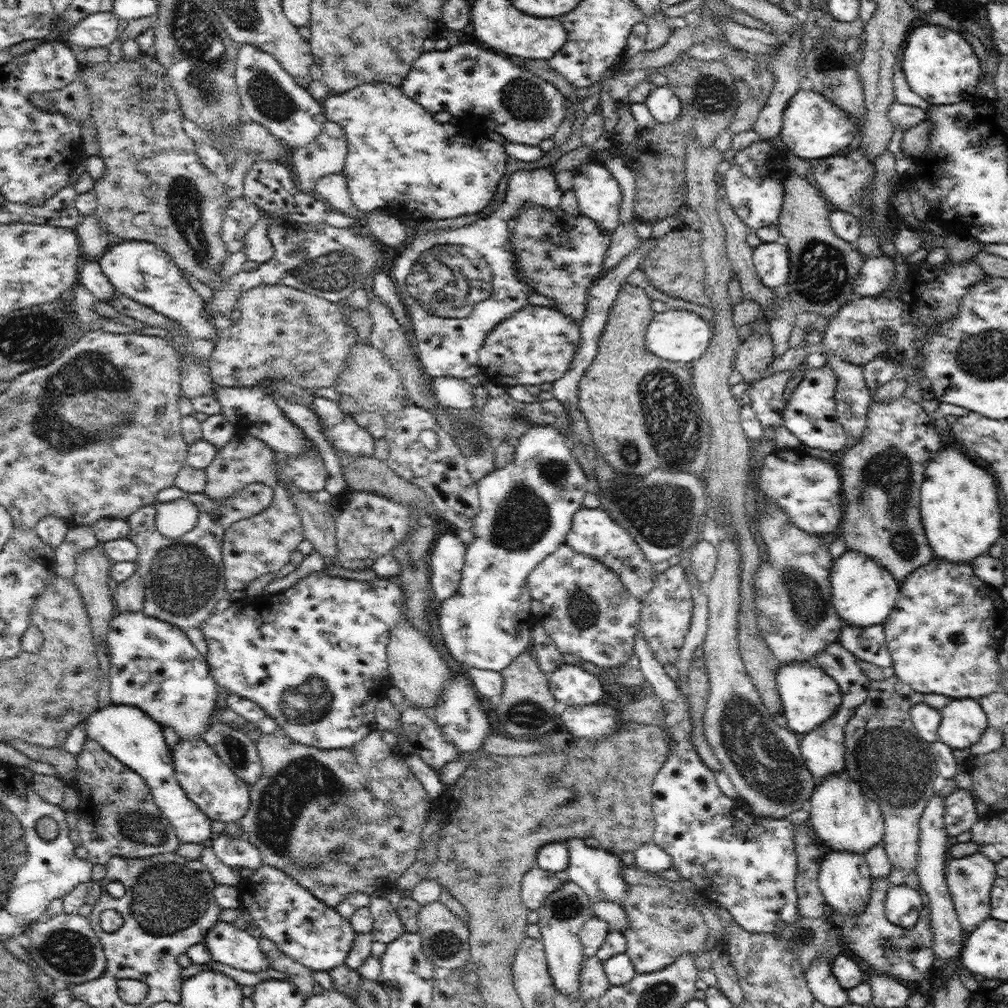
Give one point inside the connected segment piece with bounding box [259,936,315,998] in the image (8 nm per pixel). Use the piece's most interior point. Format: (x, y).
(301, 976)

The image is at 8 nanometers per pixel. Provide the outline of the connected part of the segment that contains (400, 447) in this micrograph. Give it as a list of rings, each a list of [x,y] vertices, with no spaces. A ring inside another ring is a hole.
[[[406,406],[400,414],[388,414],[385,417],[386,434],[390,452],[387,465],[400,478],[410,482],[416,488],[423,490],[431,501],[431,508],[442,515],[448,522],[454,524],[456,530],[472,530],[474,516],[479,510],[479,492],[477,482],[467,469],[465,455],[456,444],[453,435],[446,433],[430,411],[413,406]],[[435,430],[438,434],[438,448],[428,450],[418,440],[418,431]]]

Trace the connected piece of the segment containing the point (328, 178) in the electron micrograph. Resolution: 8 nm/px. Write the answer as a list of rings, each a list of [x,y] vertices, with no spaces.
[[[343,173],[323,176],[317,181],[315,191],[328,200],[327,205],[331,208],[338,209],[345,214],[358,215],[357,209],[350,200],[350,192],[348,192]]]

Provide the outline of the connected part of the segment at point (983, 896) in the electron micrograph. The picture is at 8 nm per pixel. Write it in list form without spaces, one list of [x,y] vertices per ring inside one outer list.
[[[980,852],[966,855],[957,859],[949,858],[945,870],[947,887],[949,888],[958,920],[962,924],[963,940],[972,934],[978,924],[991,917],[991,890],[994,885],[996,864],[988,856]]]

